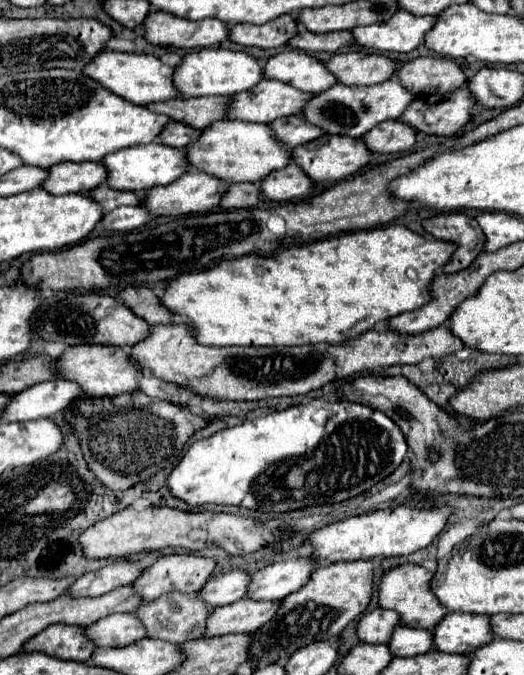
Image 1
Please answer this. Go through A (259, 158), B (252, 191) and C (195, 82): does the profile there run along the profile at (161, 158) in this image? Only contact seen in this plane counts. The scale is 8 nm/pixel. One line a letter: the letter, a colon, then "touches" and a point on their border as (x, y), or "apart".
A: touches (186, 159)
B: apart
C: apart

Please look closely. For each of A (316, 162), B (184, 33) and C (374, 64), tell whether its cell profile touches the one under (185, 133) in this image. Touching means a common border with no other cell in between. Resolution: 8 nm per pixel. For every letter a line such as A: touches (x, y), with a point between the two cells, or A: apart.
A: apart
B: apart
C: apart

